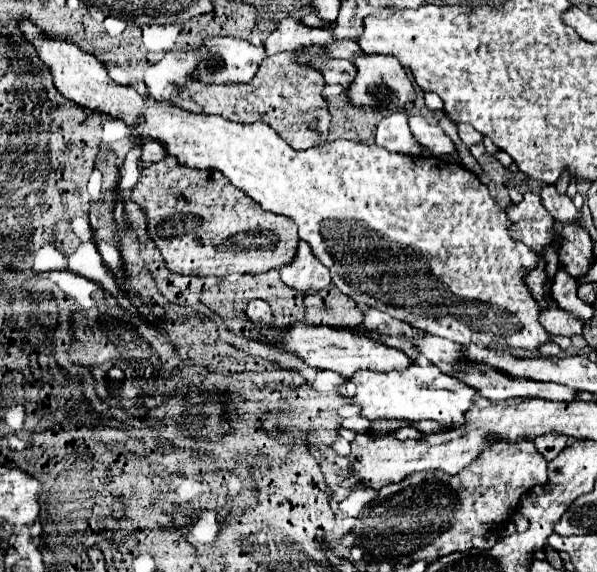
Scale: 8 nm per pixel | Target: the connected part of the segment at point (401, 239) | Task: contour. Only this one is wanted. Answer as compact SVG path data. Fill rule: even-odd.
M18 16L16 18L20 36L30 42L38 54L38 58L42 60L42 64L48 66L50 74L52 74L52 82L54 88L68 100L76 102L82 108L94 110L94 112L102 112L108 114L116 120L122 120L126 126L130 126L134 130L134 134L138 134L144 140L154 140L160 142L166 148L166 156L176 158L182 166L188 168L196 168L196 170L218 170L224 174L226 180L232 182L232 186L240 188L242 192L246 192L252 200L256 200L264 210L280 214L290 218L296 226L298 226L298 234L302 240L306 240L312 248L312 254L330 270L332 276L332 284L346 296L350 296L360 308L378 308L402 322L408 322L410 326L418 328L418 330L428 330L434 336L442 336L448 338L456 344L462 342L478 342L482 346L510 346L510 348L524 348L524 350L536 350L542 342L548 342L548 332L544 330L544 326L540 324L538 318L538 302L534 300L528 284L526 284L526 274L530 274L530 270L534 270L538 266L538 256L532 248L528 248L526 244L522 244L520 240L514 240L510 236L510 228L512 222L506 214L504 208L496 206L496 200L490 196L490 190L476 178L476 174L472 174L470 170L466 170L460 164L452 164L446 162L442 158L434 158L434 156L408 156L408 154L396 154L396 152L388 152L386 148L380 148L376 144L368 146L368 144L360 144L360 142L350 142L350 140L336 140L336 142L328 142L324 146L316 146L316 148L308 148L308 150L294 150L290 148L270 126L258 122L258 124L236 124L236 122L228 122L224 118L218 116L208 116L208 114L194 114L188 110L182 110L174 104L166 104L166 102L158 102L150 96L142 96L138 94L132 86L124 86L114 82L104 64L90 52L80 50L78 46L60 40L60 38L52 38L48 32L44 32L42 28L38 28L30 18L26 16Z

